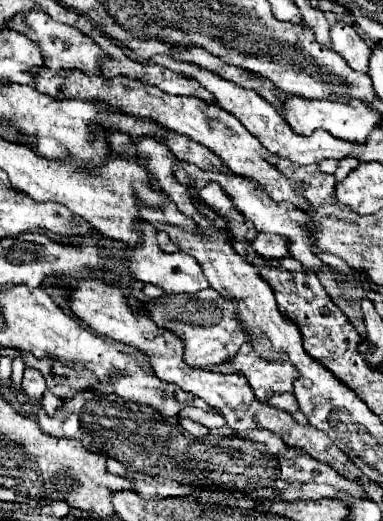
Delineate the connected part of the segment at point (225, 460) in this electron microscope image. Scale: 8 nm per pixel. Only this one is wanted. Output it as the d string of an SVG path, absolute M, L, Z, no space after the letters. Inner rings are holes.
M81 392L75 398L63 402L53 418L47 420L47 413L39 406L38 423L41 429L55 438L75 438L89 452L99 452L107 456L107 470L129 482L133 482L139 494L147 500L181 496L181 492L157 492L155 486L191 486L191 490L207 492L227 492L235 496L247 496L251 500L319 500L319 498L337 498L353 502L355 496L349 496L349 482L339 476L331 466L321 464L309 456L303 456L295 448L289 448L281 436L265 430L239 432L229 426L211 430L205 438L191 436L177 418L165 418L159 412L153 412L149 406L141 406L131 400L123 400L117 394L97 394Z

